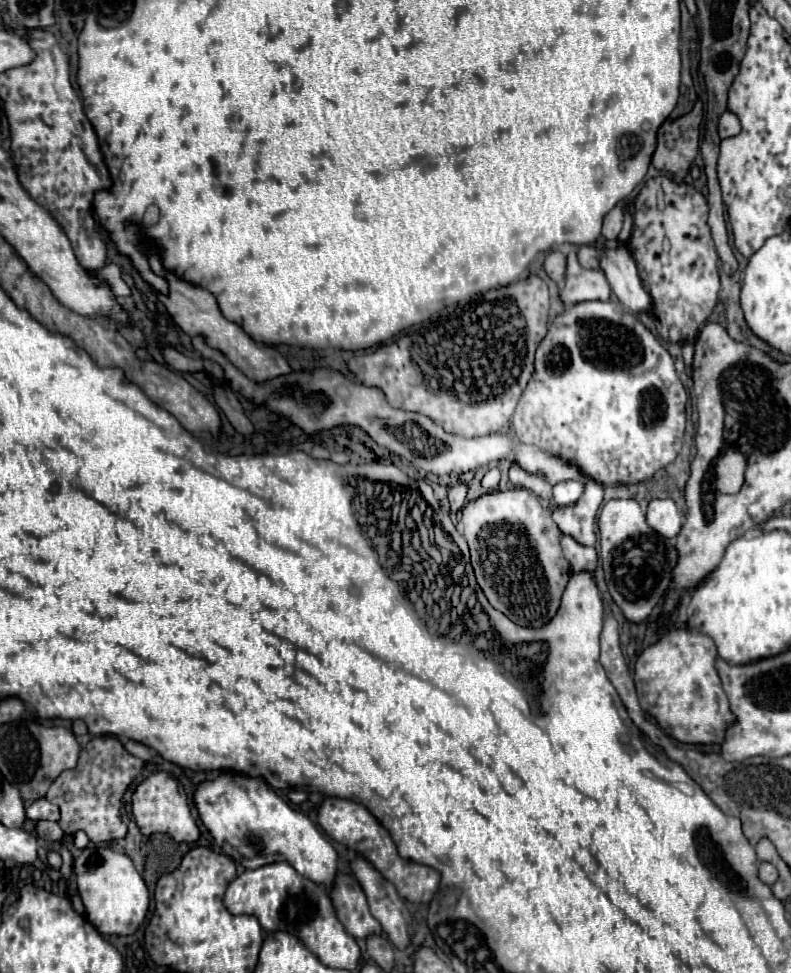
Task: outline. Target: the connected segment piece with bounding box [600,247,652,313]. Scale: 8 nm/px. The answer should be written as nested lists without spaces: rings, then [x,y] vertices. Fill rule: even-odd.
[[[604,247],[602,252],[602,271],[618,297],[618,301],[628,307],[632,313],[642,313],[652,307],[650,293],[642,287],[642,279],[636,271],[636,263],[632,255],[628,253],[627,247],[616,247],[607,249]]]

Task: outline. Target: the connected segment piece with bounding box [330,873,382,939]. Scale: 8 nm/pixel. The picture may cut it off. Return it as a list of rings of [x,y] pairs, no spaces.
[[[338,873],[330,895],[340,923],[352,937],[368,939],[370,935],[382,935],[382,925],[370,913],[368,899],[354,877]]]

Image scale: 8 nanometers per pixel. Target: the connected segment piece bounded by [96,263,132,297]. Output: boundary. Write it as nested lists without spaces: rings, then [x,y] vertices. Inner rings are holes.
[[[110,263],[110,265],[106,265],[104,269],[100,269],[100,271],[96,271],[100,277],[102,277],[102,281],[106,281],[108,285],[110,285],[110,289],[112,289],[112,293],[119,296],[130,296],[132,291],[130,287],[124,282],[120,267],[118,265],[114,265],[114,263]]]

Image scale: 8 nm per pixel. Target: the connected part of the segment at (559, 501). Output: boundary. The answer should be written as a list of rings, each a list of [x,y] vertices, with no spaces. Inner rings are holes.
[[[562,481],[562,483],[556,483],[554,485],[554,503],[558,507],[564,507],[564,505],[574,505],[580,495],[584,491],[584,485],[578,483],[578,481]]]

